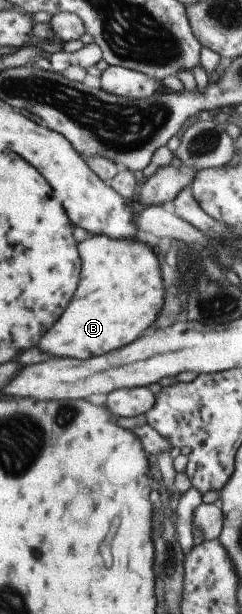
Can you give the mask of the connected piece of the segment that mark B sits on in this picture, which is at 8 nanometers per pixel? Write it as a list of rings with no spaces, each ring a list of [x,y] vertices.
[[[103,234],[89,235],[76,248],[81,269],[75,294],[38,344],[51,358],[86,360],[119,349],[136,340],[163,308],[165,288],[159,258],[138,237],[113,239]]]

